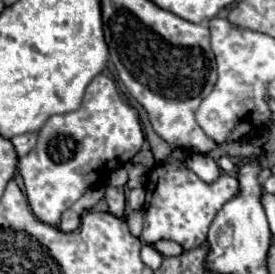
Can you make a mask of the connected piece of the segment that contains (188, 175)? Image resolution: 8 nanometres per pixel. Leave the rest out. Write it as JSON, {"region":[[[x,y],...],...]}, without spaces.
{"region":[[[169,160],[165,164],[157,164],[149,172],[149,182],[145,188],[145,204],[141,208],[145,226],[141,234],[141,242],[153,246],[157,240],[173,240],[183,250],[191,250],[203,246],[207,240],[209,224],[221,206],[237,194],[237,178],[229,174],[221,174],[215,182],[203,182],[195,176],[183,162]]]}

